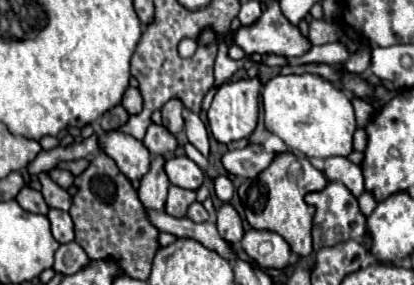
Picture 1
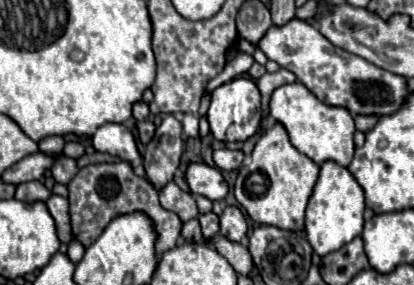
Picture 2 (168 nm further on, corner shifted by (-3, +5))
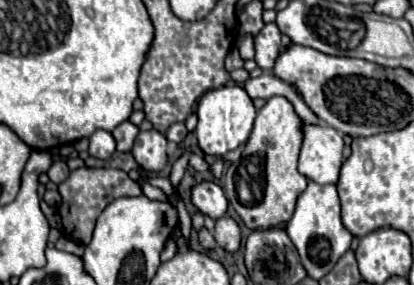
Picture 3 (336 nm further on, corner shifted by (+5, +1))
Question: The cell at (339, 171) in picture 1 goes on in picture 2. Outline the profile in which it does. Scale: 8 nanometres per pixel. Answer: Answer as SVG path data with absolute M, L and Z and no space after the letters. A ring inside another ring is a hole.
M324 162L320 166L320 176L314 192L308 200L304 222L304 232L314 252L322 258L360 236L364 226L364 208L364 190L360 188L360 184L356 184L356 180L352 180L352 174L338 164Z

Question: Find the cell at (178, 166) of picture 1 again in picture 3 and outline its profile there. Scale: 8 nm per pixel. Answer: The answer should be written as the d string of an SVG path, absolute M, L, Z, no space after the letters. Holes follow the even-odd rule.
M204 180L204 182L194 184L192 190L190 190L190 196L192 196L194 206L196 206L202 214L206 214L206 216L210 216L210 218L214 218L214 220L226 214L228 200L226 200L224 190L222 190L216 182Z

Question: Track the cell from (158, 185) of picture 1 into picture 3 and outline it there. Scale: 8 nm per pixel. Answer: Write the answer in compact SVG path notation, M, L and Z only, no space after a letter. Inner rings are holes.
M154 128L148 132L140 132L132 154L134 160L146 170L146 172L160 172L164 170L166 162L168 162L168 140L164 134L156 132Z

